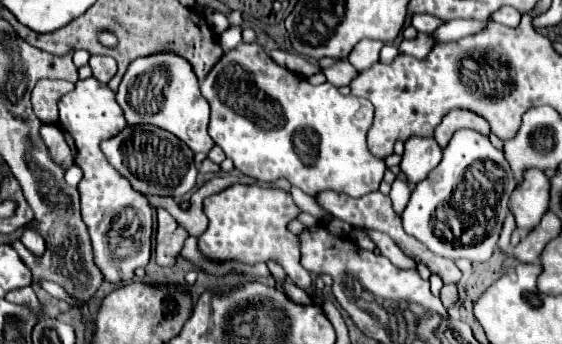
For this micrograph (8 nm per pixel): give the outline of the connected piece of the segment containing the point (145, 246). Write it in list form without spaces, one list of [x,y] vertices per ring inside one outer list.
[[[92,77],[86,81],[78,81],[74,91],[60,99],[58,107],[58,127],[62,129],[64,139],[68,141],[74,165],[78,165],[84,173],[82,181],[78,183],[78,193],[82,219],[88,227],[88,233],[92,235],[94,261],[104,273],[106,281],[128,281],[134,277],[136,267],[146,267],[150,261],[152,207],[142,193],[134,191],[128,181],[106,163],[100,151],[100,143],[104,139],[114,137],[126,127],[124,113],[116,103],[110,87],[98,83]]]

